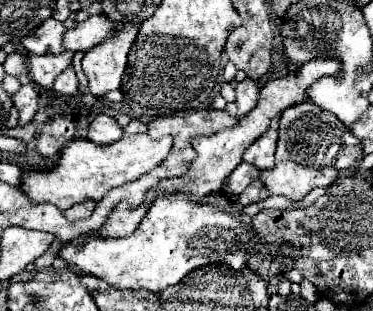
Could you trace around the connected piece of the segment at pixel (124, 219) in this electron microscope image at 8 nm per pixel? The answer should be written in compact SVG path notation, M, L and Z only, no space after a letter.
M122 200L118 206L114 206L114 210L110 212L110 216L102 224L102 228L98 228L96 232L90 232L90 234L82 234L82 236L74 238L72 242L80 246L80 244L84 244L90 238L120 238L120 236L130 236L138 228L142 216L148 212L148 206L150 206L148 202L142 202L138 208L132 208L128 204L128 200Z

